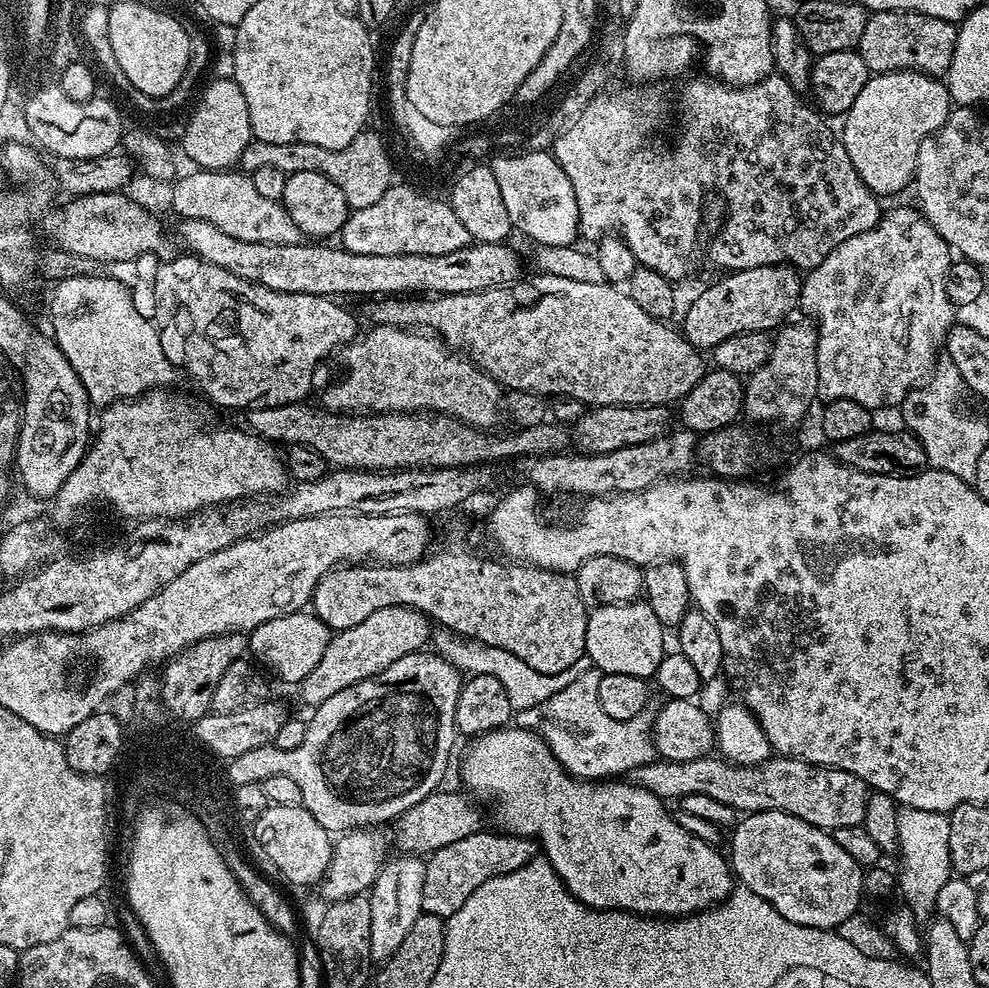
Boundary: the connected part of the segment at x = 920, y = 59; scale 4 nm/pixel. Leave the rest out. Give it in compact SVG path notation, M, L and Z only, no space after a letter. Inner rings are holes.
M873 12L862 30L858 45L869 73L924 72L937 78L947 73L954 58L957 25L951 20L934 18L921 12Z

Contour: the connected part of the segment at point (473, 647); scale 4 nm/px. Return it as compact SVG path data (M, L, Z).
M437 631L434 636L434 644L435 640L434 648L438 655L446 658L449 664L455 668L459 668L461 673L474 676L490 674L494 678L498 678L498 682L502 682L506 695L510 698L510 706L514 710L538 706L551 695L562 690L568 683L574 682L590 668L587 655L582 655L578 658L578 662L574 662L574 666L570 666L565 672L551 676L542 674L538 670L530 670L530 666L526 666L526 662L522 662L522 658L514 658L514 654L510 654L510 650L498 650L498 646L486 646L480 640L470 640L467 636L460 636L457 632Z

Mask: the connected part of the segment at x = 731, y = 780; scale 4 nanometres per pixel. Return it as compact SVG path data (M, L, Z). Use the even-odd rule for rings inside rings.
M712 754L681 764L657 758L652 764L638 766L634 783L665 802L680 802L690 794L710 794L710 798L726 802L726 806L735 808L740 814L785 812L825 830L863 825L870 795L868 783L846 770L823 768L820 764L797 760L795 756L779 754L754 766L729 764Z

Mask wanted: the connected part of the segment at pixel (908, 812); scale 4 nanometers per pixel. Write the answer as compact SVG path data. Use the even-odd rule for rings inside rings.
M900 808L898 814L898 857L904 869L898 872L898 892L900 896L932 896L932 892L942 890L948 880L953 879L950 862L950 822L942 812Z

